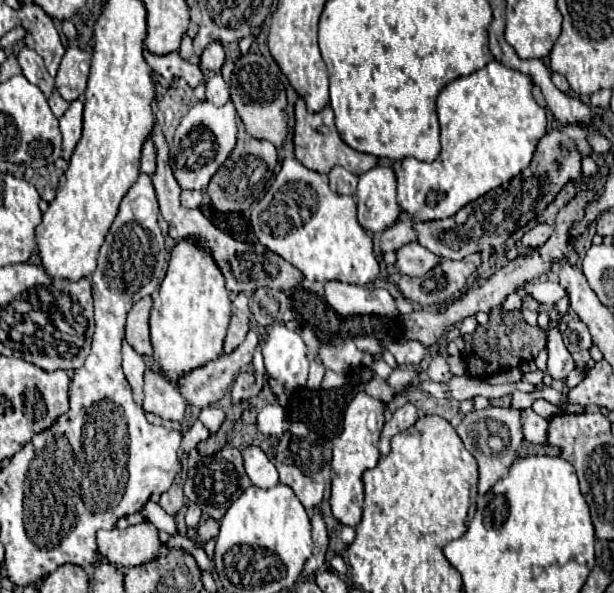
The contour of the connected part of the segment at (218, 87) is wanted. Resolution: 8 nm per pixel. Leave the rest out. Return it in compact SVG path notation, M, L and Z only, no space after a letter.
M216 73L214 77L210 77L208 81L206 81L206 101L210 101L210 103L214 103L214 105L224 105L226 101L230 99L230 95L228 95L228 85L226 85L226 81L222 79L222 75L220 73Z

